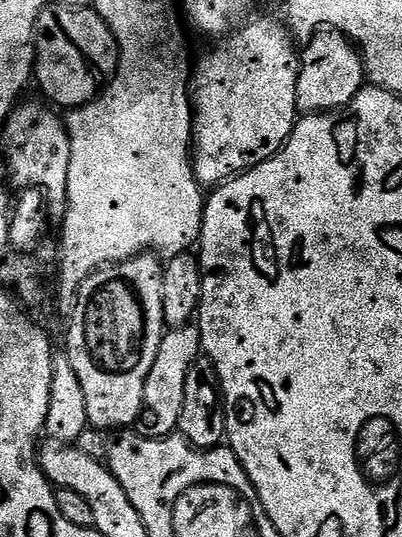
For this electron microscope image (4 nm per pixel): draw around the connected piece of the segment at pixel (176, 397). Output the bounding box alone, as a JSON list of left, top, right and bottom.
[142,324,201,437]

